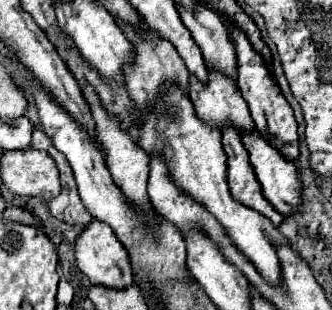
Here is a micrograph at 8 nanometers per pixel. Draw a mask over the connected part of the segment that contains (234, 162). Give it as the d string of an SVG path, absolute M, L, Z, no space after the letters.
M232 126L222 128L222 144L228 154L228 184L234 200L270 218L272 224L280 228L284 216L276 212L270 202L262 196L262 188L254 176L254 168L248 162L248 152L242 144L242 138Z

